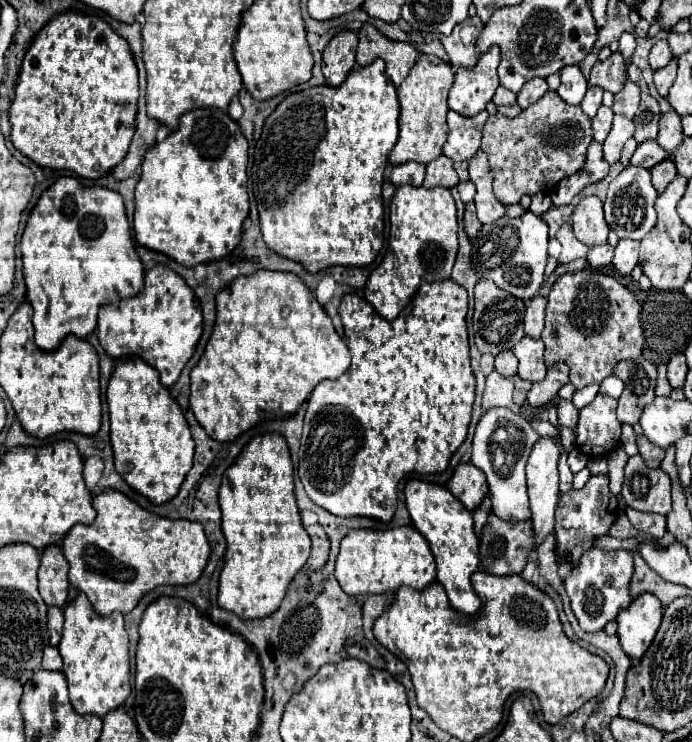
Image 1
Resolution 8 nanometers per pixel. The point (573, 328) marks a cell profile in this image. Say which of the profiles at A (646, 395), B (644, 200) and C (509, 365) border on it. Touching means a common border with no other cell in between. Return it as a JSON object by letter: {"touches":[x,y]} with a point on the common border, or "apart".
{"A":{"touches":[624,360]},"B":"apart","C":"apart"}

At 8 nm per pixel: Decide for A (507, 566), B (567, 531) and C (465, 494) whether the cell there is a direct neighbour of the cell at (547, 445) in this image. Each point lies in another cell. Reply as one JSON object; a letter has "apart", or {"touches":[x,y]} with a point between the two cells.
{"A":{"touches":[533,532]},"B":{"touches":[554,513]},"C":"apart"}

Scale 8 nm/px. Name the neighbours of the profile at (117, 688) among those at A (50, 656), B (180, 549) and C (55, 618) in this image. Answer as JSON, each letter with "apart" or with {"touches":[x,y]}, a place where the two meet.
{"A":{"touches":[61,658]},"B":{"touches":[95,609]},"C":{"touches":[61,627]}}

